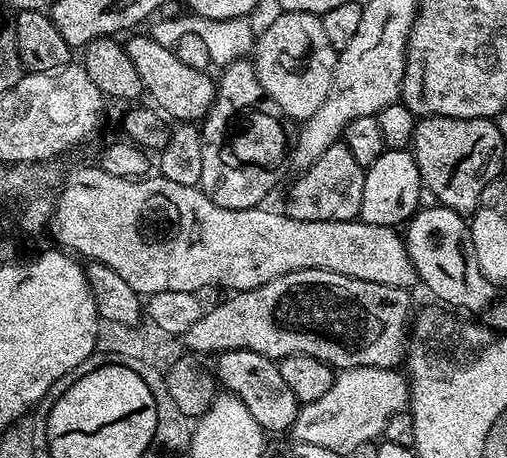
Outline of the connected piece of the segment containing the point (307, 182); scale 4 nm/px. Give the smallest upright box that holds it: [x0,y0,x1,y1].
[284,140,366,222]

